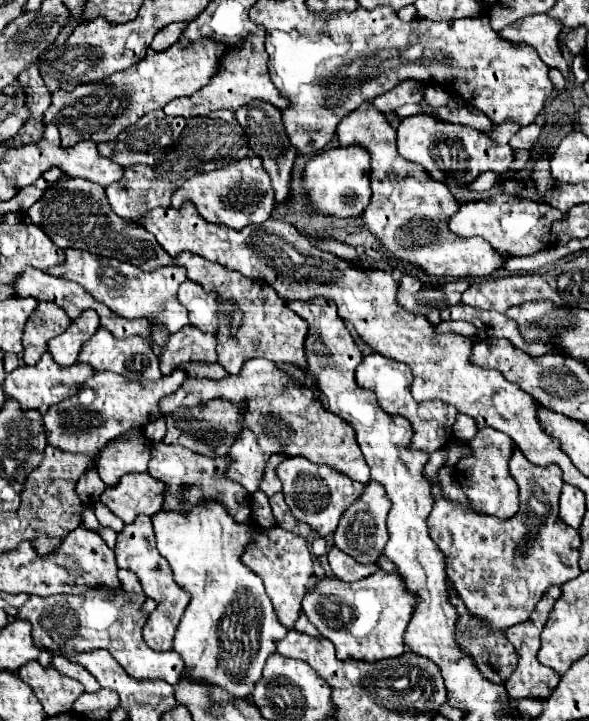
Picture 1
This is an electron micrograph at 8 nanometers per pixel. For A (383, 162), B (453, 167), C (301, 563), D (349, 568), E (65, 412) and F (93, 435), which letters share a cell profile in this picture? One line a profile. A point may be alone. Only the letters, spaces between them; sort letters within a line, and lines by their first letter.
A
B
C
D
E F

